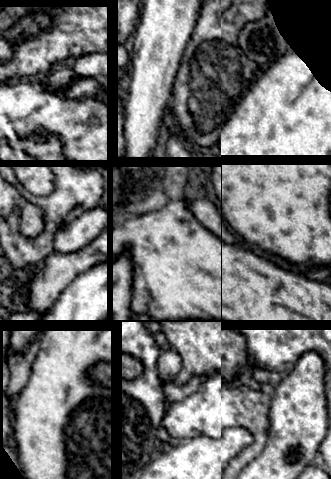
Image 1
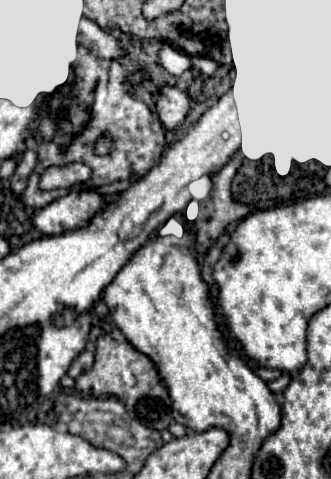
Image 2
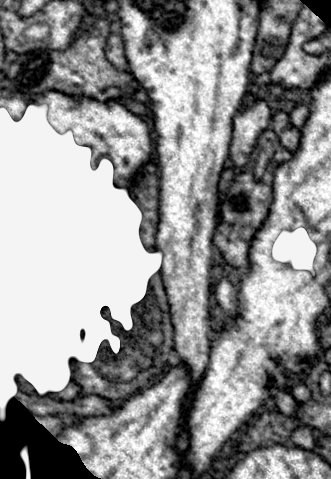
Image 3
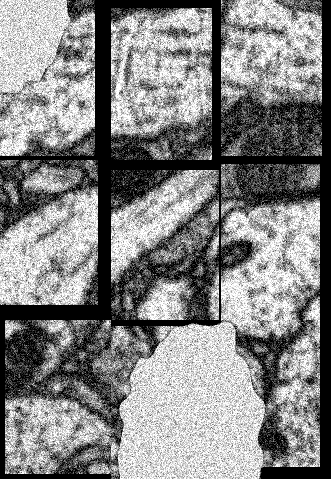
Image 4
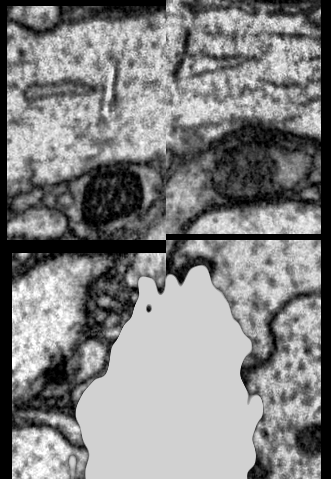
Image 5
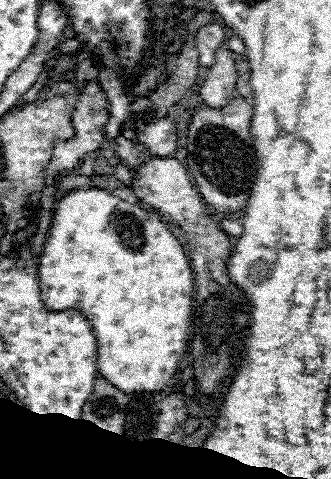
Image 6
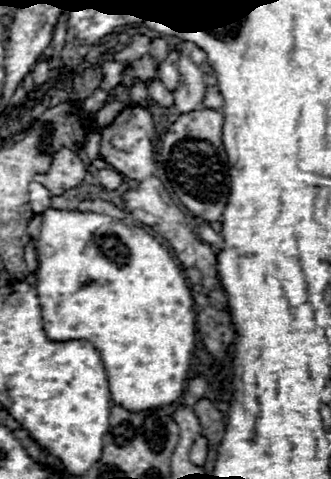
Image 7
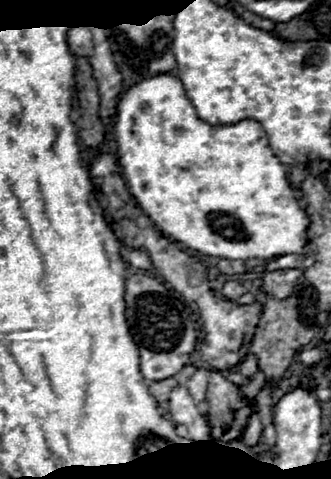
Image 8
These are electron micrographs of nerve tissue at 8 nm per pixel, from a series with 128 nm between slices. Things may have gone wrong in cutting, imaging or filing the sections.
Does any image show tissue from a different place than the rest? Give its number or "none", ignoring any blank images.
none

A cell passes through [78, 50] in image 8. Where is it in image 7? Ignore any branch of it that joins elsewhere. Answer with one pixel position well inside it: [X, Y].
[198, 452]

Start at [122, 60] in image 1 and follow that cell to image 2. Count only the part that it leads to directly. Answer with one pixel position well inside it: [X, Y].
[208, 67]

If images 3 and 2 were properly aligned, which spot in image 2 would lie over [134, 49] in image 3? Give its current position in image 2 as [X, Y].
[64, 353]

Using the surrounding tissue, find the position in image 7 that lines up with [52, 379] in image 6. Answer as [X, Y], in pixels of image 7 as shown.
[65, 417]

